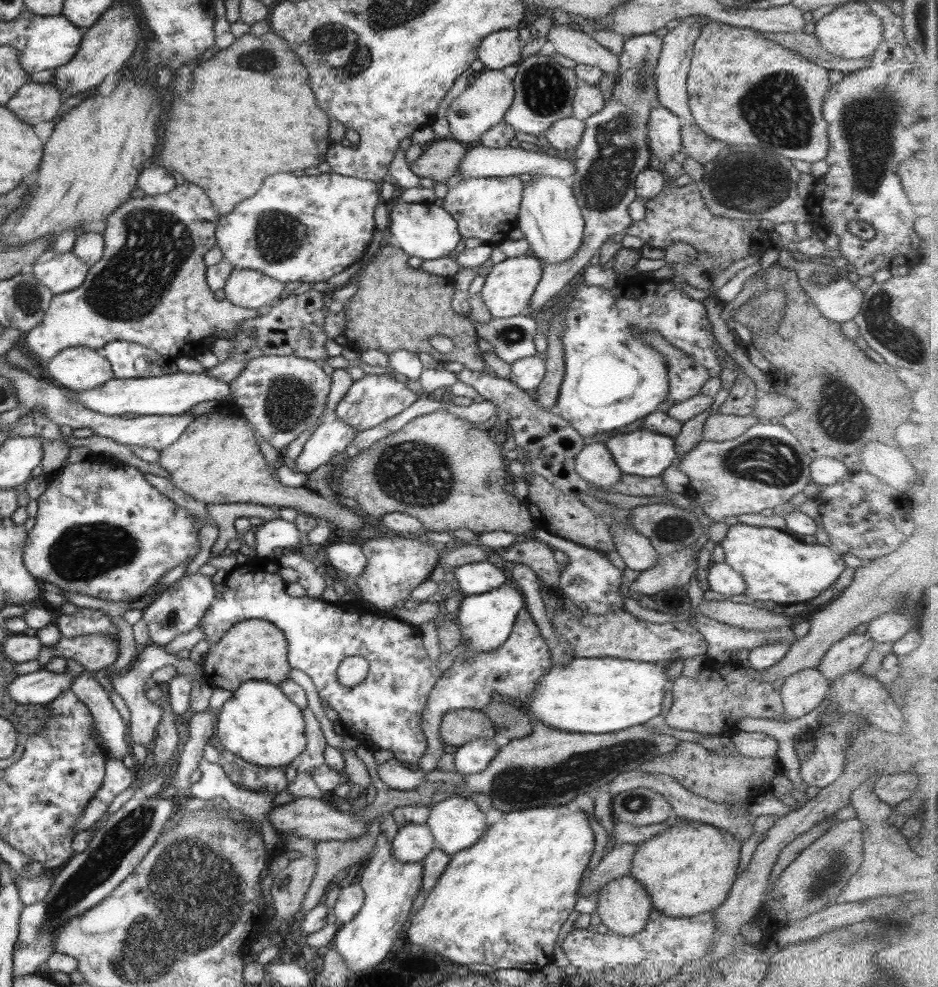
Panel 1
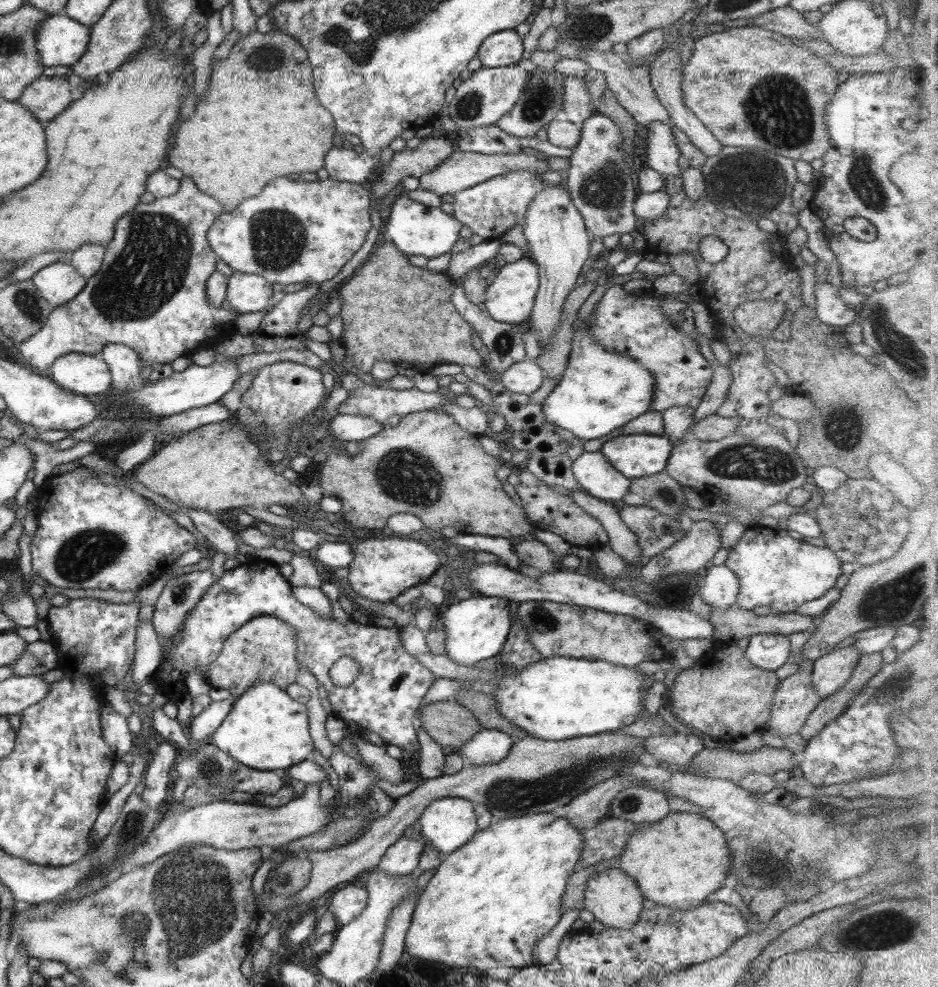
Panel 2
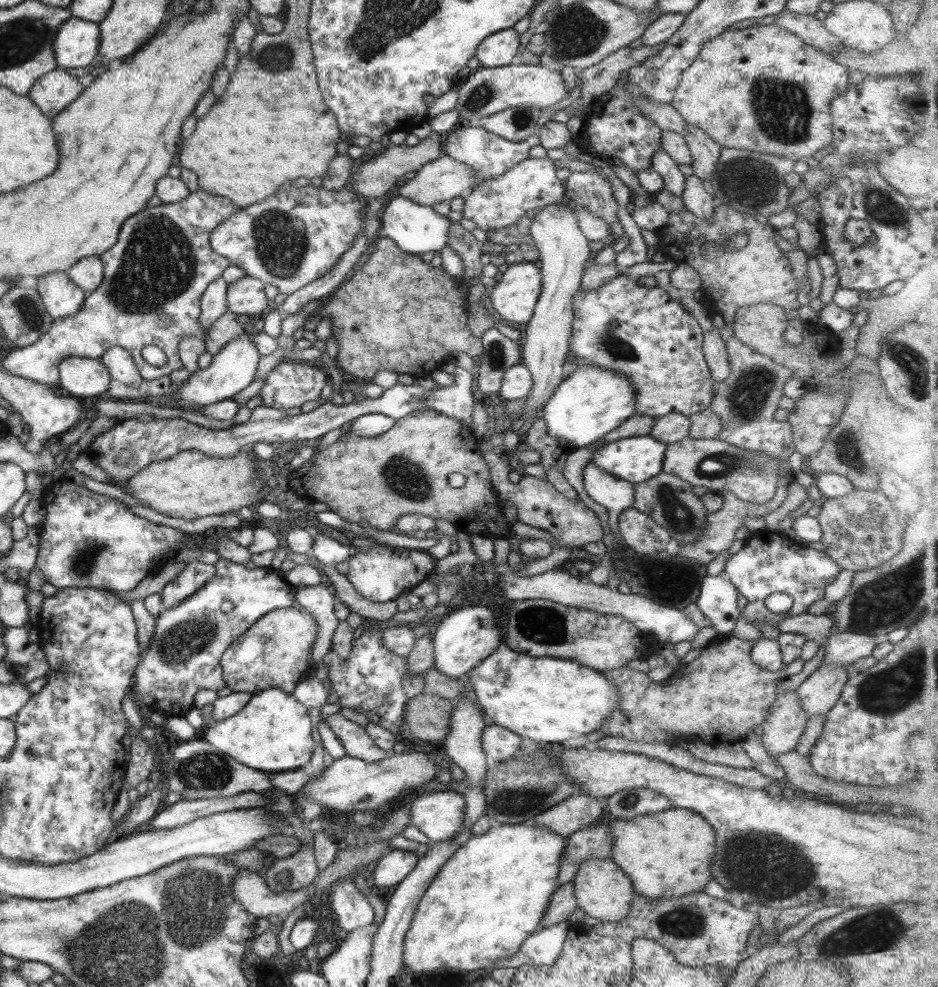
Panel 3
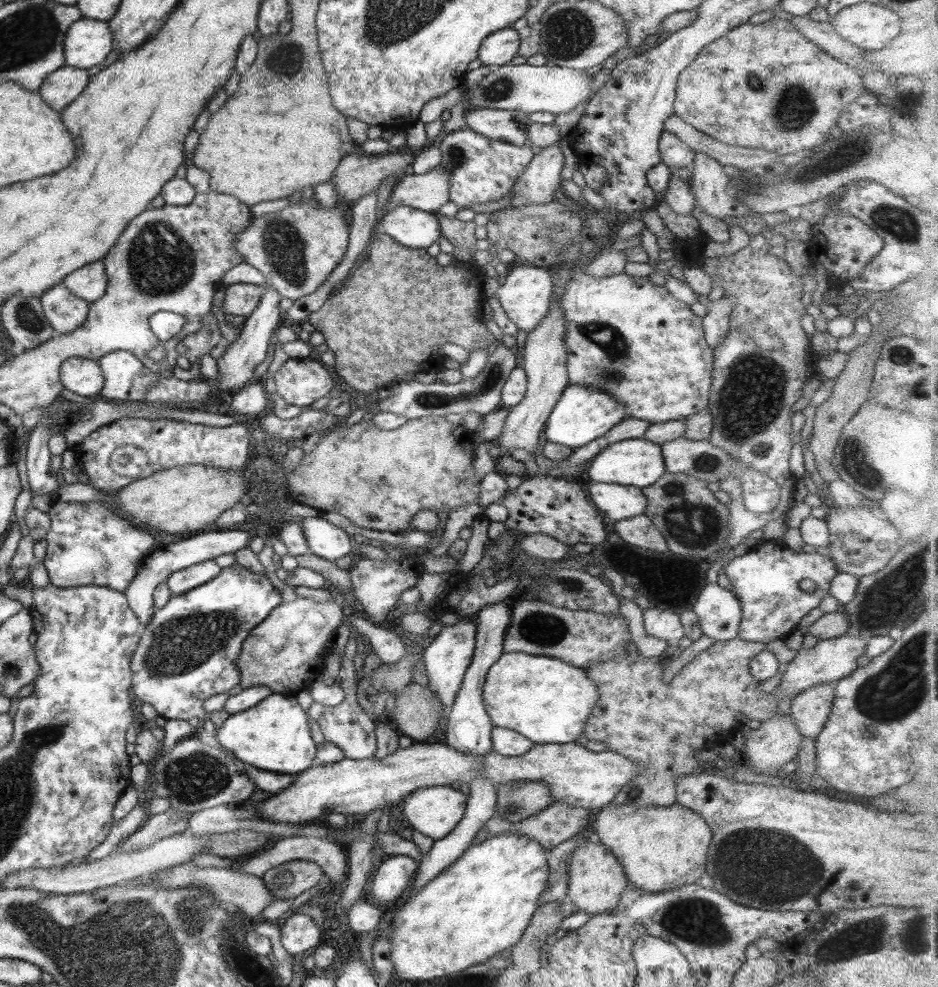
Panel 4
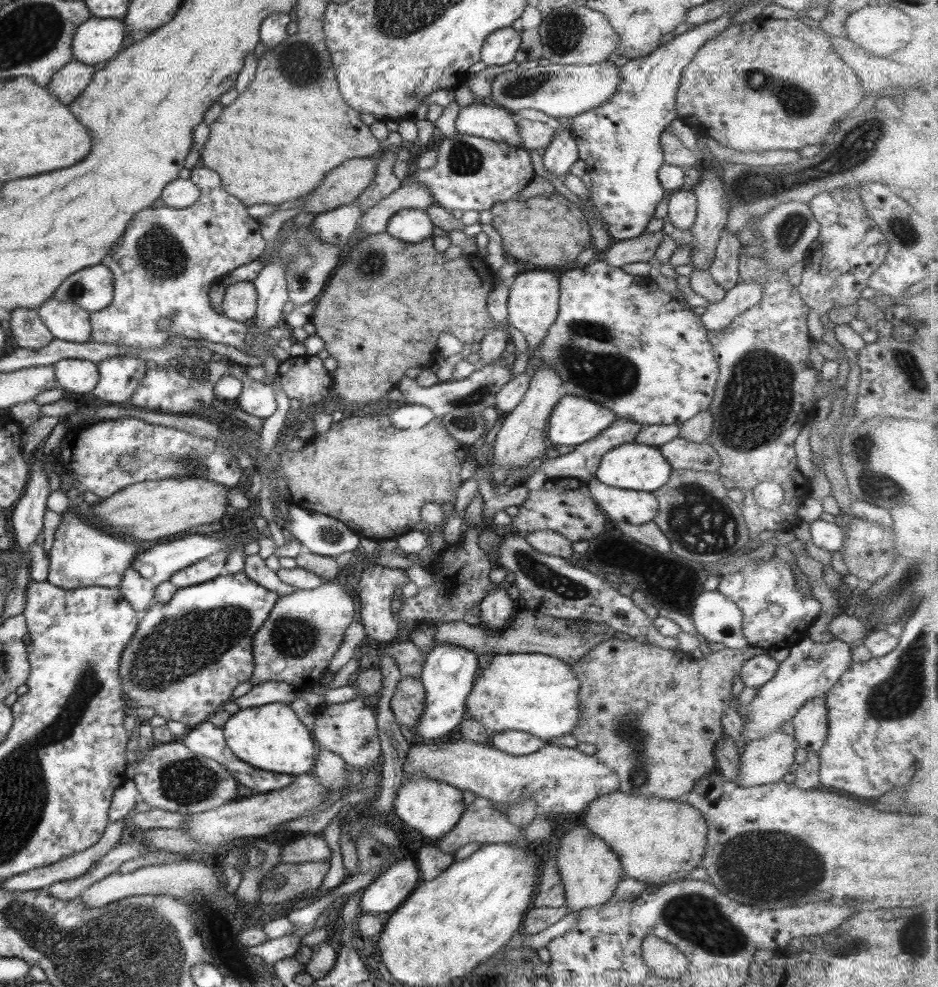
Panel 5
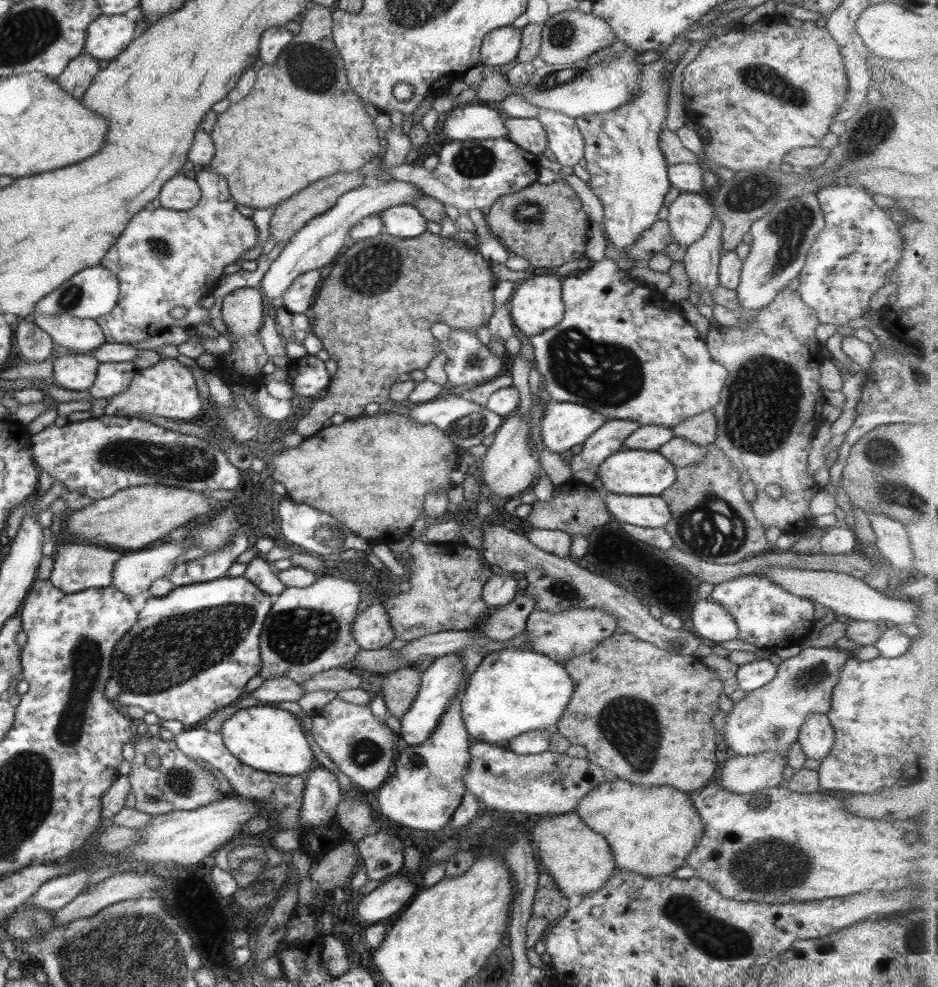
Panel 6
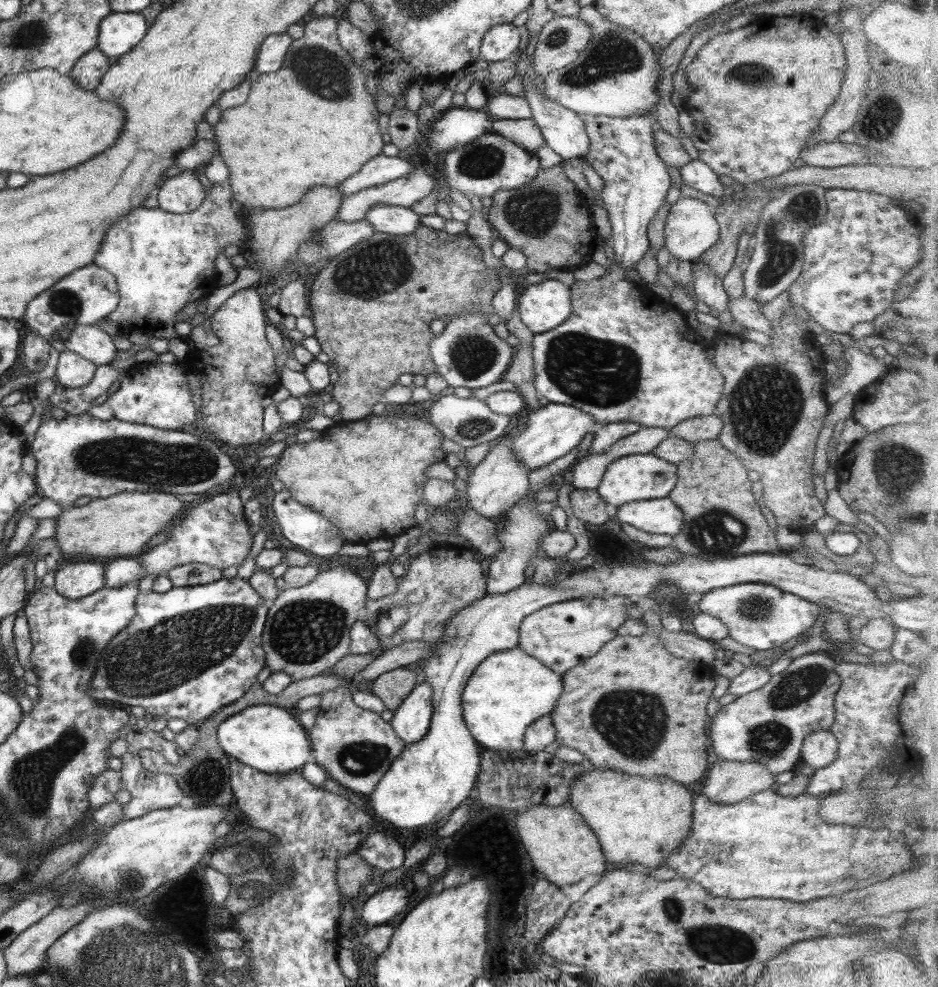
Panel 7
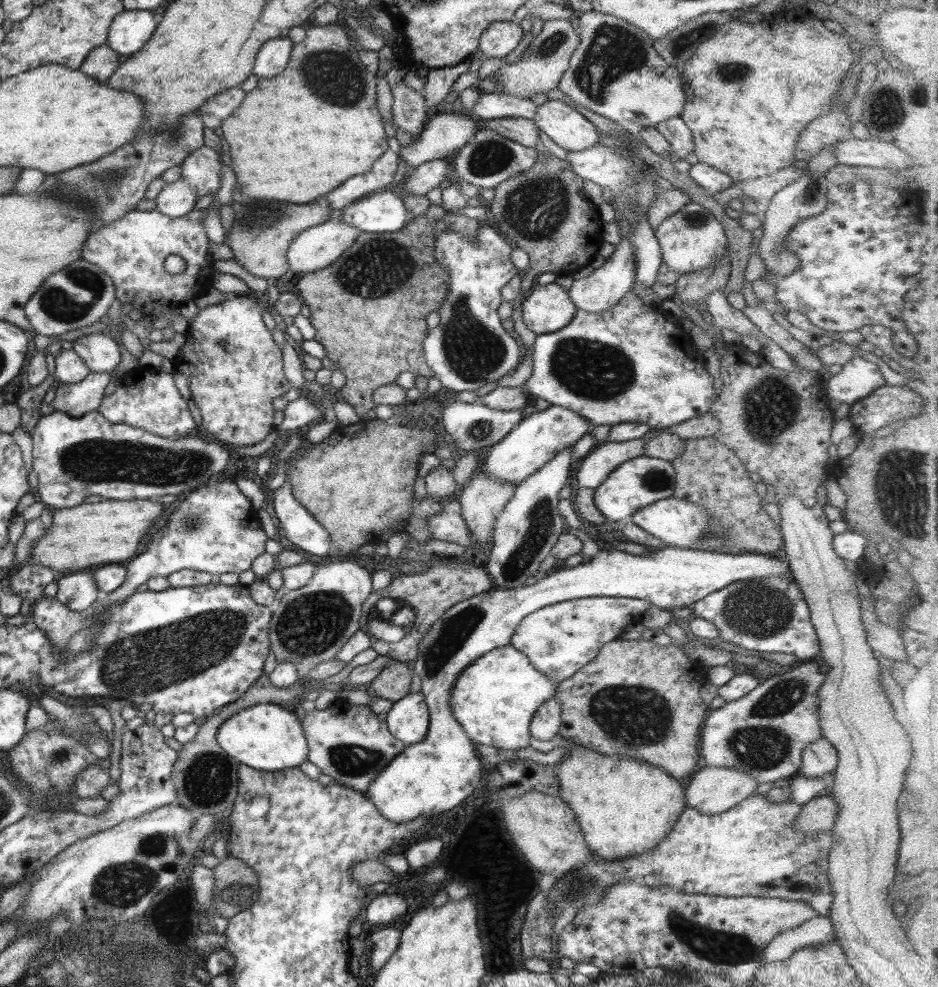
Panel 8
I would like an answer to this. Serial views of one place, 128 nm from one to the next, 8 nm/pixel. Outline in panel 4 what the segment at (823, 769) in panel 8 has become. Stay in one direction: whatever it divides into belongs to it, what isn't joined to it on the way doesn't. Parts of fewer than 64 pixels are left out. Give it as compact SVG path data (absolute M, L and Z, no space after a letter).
M821 682L819 686L801 690L790 701L789 716L802 738L815 738L831 710L834 683Z

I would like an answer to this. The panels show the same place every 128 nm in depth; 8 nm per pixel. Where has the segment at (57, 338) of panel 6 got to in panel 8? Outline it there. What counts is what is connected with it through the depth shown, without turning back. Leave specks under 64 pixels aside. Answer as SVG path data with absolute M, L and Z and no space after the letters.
M89 334L73 341L71 348L90 373L111 373L119 364L121 356L112 334Z

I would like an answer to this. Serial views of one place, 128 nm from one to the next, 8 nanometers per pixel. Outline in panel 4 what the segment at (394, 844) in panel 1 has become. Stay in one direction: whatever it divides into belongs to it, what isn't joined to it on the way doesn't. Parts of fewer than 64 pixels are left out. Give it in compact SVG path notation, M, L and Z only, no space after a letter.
M391 855L377 866L375 876L368 883L366 898L382 908L402 897L416 874L418 864L403 855Z

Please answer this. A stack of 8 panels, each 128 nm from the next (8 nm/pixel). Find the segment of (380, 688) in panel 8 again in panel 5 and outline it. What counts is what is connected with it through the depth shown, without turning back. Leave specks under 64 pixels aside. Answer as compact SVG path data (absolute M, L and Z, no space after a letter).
M415 676L401 677L389 700L389 708L397 724L404 724L411 730L417 725L419 715L425 707L425 689Z

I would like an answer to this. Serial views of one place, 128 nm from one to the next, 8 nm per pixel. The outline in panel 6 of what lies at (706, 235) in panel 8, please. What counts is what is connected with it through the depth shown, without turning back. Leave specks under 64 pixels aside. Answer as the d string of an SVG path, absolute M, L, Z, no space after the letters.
M679 193L668 206L666 223L670 228L672 241L676 242L681 248L687 248L697 238L701 238L703 236L701 232L707 230L709 222L711 222L711 206L702 193Z

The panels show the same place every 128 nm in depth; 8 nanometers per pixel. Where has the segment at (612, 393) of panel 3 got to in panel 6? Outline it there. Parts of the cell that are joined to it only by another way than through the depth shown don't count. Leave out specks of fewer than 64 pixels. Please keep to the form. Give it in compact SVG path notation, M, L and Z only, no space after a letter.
M551 401L545 405L540 422L543 446L559 454L583 441L605 424L603 414L571 402Z

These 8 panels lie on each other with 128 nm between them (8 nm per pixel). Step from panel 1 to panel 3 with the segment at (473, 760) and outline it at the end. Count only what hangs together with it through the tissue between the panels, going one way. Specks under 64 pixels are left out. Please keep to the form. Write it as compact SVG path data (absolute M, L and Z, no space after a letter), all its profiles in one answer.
M486 725L481 732L481 751L490 763L502 764L520 750L518 734L501 726Z

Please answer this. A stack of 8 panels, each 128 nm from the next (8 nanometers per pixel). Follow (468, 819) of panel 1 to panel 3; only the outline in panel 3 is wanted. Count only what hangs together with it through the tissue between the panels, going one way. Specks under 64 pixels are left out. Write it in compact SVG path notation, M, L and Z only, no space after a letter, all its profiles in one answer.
M455 791L423 793L410 803L409 824L430 841L448 842L461 831L464 798Z

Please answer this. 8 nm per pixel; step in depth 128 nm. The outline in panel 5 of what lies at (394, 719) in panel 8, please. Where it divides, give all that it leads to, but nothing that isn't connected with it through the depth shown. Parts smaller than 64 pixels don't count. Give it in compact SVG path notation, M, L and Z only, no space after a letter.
M447 642L435 644L424 657L421 674L417 676L425 689L425 707L411 732L415 732L425 743L430 743L432 739L440 736L445 737L451 732L464 714L465 699L471 692L476 673L476 654L471 650Z

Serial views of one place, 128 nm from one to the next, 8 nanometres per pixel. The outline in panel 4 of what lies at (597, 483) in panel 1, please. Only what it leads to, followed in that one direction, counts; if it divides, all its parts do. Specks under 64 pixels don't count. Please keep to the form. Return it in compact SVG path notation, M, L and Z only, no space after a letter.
M590 482L586 492L608 525L617 520L639 516L645 510L645 495L635 486Z

